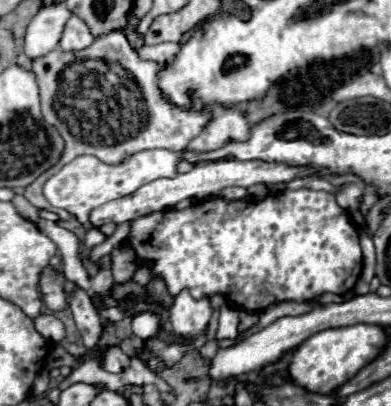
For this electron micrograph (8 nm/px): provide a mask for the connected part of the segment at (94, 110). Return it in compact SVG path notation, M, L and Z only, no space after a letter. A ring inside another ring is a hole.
M111 32L103 38L97 38L89 48L79 52L63 52L61 48L57 48L33 60L31 70L35 72L39 82L43 118L63 136L65 152L53 168L43 172L39 180L25 188L25 198L37 208L61 212L63 220L73 220L75 216L65 210L55 210L41 192L43 184L55 172L59 172L59 168L83 154L97 156L107 164L121 164L131 154L147 148L181 152L209 124L213 112L229 108L221 104L205 104L201 108L181 108L177 104L171 104L171 100L163 96L157 84L159 72L163 68L165 64L139 58L123 32ZM103 90L113 90L113 108L107 104L107 96Z

